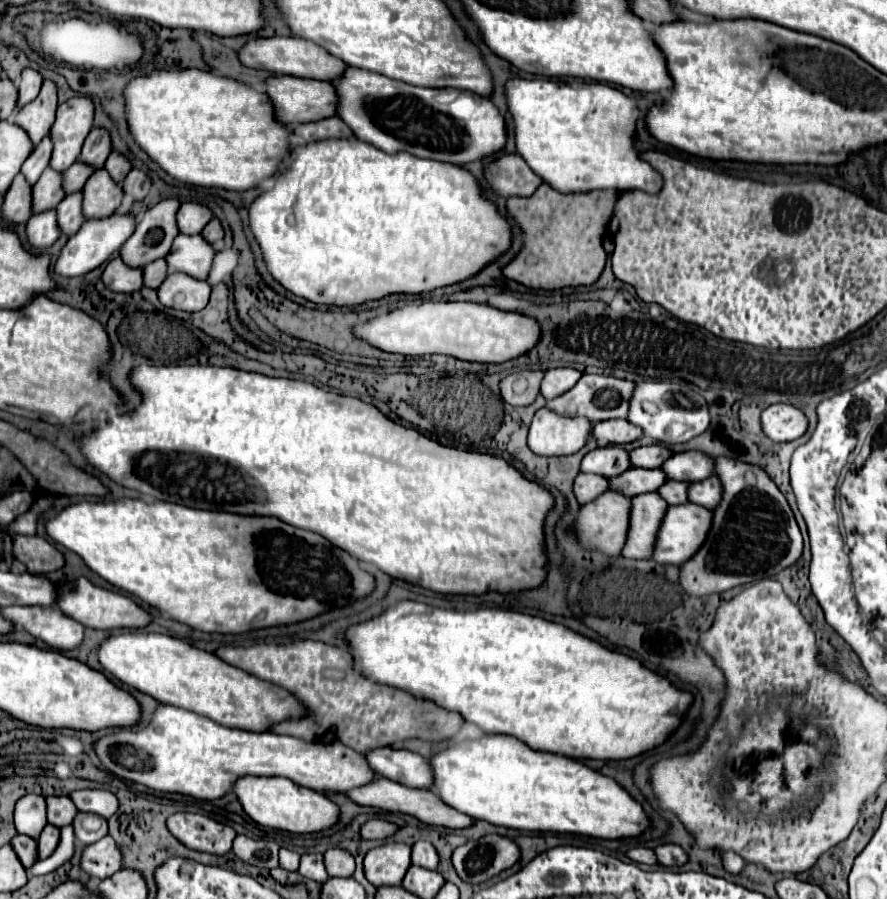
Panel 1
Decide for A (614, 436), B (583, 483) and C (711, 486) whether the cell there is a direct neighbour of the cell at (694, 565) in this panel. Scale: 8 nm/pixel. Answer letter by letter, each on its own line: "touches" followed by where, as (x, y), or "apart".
A: apart
B: apart
C: touches (722, 490)

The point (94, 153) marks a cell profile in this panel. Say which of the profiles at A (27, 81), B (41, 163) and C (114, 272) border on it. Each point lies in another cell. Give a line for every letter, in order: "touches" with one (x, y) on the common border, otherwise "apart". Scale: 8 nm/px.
A: apart
B: apart
C: apart

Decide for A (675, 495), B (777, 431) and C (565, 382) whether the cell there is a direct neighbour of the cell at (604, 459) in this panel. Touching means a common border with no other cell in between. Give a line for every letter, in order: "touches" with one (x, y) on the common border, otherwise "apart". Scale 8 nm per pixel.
A: apart
B: apart
C: apart

